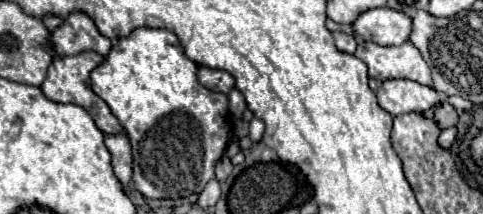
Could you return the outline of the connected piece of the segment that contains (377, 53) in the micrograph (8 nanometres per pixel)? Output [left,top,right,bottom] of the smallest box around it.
[354,41,432,85]

